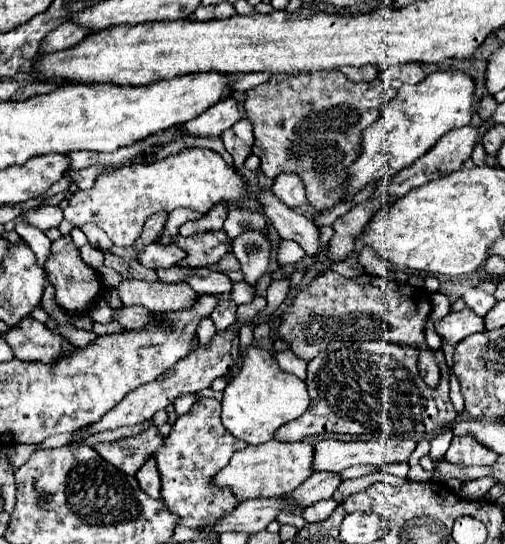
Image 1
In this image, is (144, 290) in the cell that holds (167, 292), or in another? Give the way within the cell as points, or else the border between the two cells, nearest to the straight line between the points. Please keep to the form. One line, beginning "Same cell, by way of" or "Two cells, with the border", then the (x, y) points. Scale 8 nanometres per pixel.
Same cell, by way of (156, 293)

